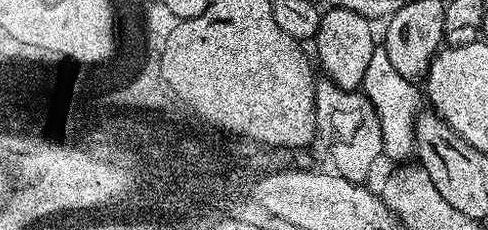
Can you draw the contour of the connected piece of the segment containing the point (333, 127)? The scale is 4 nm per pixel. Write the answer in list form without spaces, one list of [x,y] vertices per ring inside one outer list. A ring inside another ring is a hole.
[[[321,81],[317,83],[315,89],[315,113],[317,114],[317,135],[319,143],[325,146],[325,151],[329,154],[329,159],[333,162],[332,170],[347,181],[364,184],[367,177],[373,171],[373,166],[377,163],[377,158],[382,158],[381,150],[381,126],[379,117],[371,105],[371,101],[360,90],[345,91],[334,82]]]

